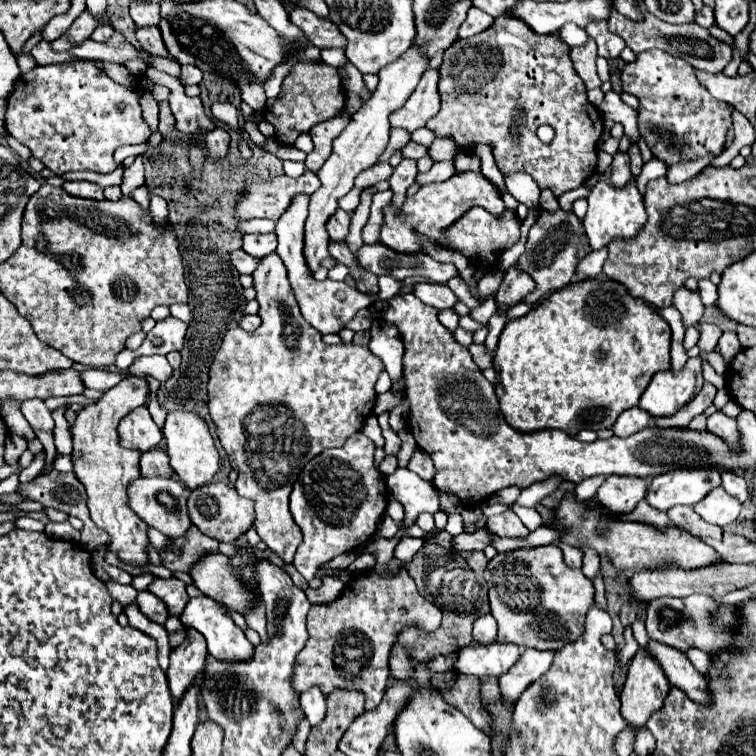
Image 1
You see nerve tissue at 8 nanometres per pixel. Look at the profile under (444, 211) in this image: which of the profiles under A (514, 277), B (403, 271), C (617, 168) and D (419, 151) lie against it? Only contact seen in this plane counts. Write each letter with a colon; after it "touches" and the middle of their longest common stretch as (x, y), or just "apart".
A: apart
B: touches (396, 250)
C: apart
D: apart

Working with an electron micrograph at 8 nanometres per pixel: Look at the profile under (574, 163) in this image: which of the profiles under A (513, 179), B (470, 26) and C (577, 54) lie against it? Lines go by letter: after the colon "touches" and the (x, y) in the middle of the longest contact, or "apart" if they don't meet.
A: touches (527, 174)
B: touches (477, 34)
C: touches (575, 69)

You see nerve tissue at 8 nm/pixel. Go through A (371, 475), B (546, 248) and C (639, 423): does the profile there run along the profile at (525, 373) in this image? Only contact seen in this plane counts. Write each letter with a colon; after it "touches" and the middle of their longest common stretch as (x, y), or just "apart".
A: apart
B: touches (559, 288)
C: touches (621, 413)

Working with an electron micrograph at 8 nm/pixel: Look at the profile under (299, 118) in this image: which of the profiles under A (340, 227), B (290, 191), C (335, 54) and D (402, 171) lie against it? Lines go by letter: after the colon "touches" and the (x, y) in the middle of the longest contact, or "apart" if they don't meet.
A: apart
B: apart
C: touches (329, 65)
D: apart

